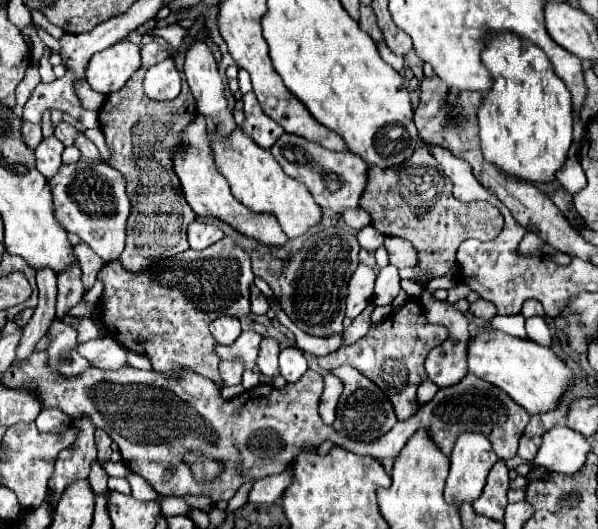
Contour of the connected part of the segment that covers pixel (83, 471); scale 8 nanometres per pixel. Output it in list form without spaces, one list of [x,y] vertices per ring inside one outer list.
[[[78,419],[74,425],[80,429],[76,443],[64,449],[58,459],[54,473],[48,481],[50,503],[56,507],[56,501],[62,497],[64,489],[78,479],[88,479],[92,463],[96,461],[96,447],[94,447],[94,425],[88,419]]]

